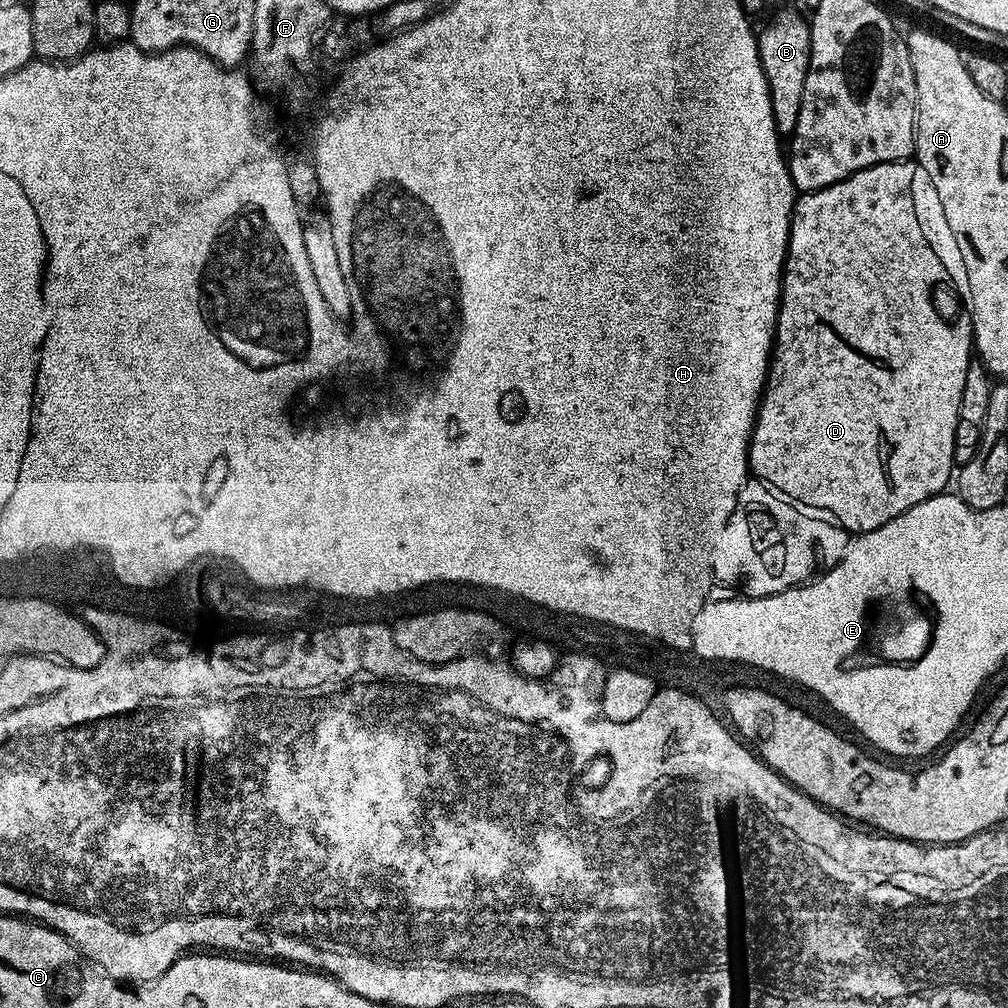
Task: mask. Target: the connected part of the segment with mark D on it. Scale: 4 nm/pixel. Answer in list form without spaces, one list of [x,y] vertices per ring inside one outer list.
[[[907,159],[907,160],[891,160],[891,161],[890,161],[890,162],[886,162],[886,163],[885,163],[885,164],[872,164],[872,165],[871,165],[871,166],[869,166],[869,167],[868,167],[868,168],[863,168],[863,169],[862,169],[862,170],[858,170],[858,171],[857,171],[857,172],[856,172],[856,173],[855,173],[855,174],[854,174],[854,175],[853,175],[853,176],[848,176],[848,177],[846,177],[846,178],[845,178],[845,180],[840,180],[840,181],[839,181],[839,182],[837,182],[837,184],[831,184],[831,185],[830,185],[830,187],[829,187],[829,188],[819,188],[819,189],[818,189],[818,191],[817,191],[817,192],[805,192],[805,193],[803,193],[803,194],[800,194],[800,195],[797,195],[797,198],[796,198],[796,205],[794,205],[794,207],[793,207],[793,208],[792,208],[792,225],[791,225],[791,226],[790,226],[790,234],[789,234],[789,235],[788,235],[788,256],[787,256],[787,257],[786,257],[786,259],[785,259],[785,260],[784,260],[784,275],[783,275],[783,276],[781,276],[781,277],[780,277],[780,308],[779,308],[779,310],[778,310],[778,311],[777,311],[777,312],[776,312],[776,335],[775,335],[775,337],[774,337],[774,339],[773,339],[773,341],[772,341],[772,351],[771,351],[771,353],[770,353],[770,363],[769,363],[769,365],[768,365],[768,374],[767,374],[767,377],[766,377],[766,379],[765,379],[765,381],[764,381],[764,393],[763,393],[763,394],[762,394],[762,395],[761,395],[761,396],[760,396],[760,407],[759,407],[759,408],[757,408],[757,410],[756,410],[756,424],[755,424],[755,425],[754,425],[754,426],[753,426],[753,427],[752,427],[752,438],[751,438],[751,440],[749,440],[749,442],[748,442],[748,467],[749,467],[749,469],[750,469],[750,472],[751,472],[751,475],[752,475],[752,476],[753,476],[753,477],[755,477],[755,479],[757,479],[757,480],[759,480],[759,481],[761,481],[761,482],[763,482],[763,483],[765,483],[765,484],[767,484],[767,485],[768,485],[768,487],[769,487],[769,488],[775,488],[775,489],[776,489],[776,491],[778,491],[778,492],[781,492],[781,493],[782,493],[782,495],[784,495],[784,496],[786,496],[786,497],[787,497],[787,496],[789,496],[789,495],[790,495],[790,494],[799,494],[799,495],[800,495],[800,498],[801,498],[801,499],[803,499],[803,500],[808,500],[808,501],[810,501],[810,502],[818,502],[818,503],[819,503],[819,504],[820,504],[820,511],[821,511],[821,513],[824,513],[824,514],[827,514],[827,515],[828,515],[828,516],[829,516],[829,517],[831,517],[831,519],[833,519],[833,520],[835,520],[835,521],[836,521],[836,523],[837,523],[837,524],[839,524],[839,525],[840,525],[840,527],[841,527],[841,528],[847,528],[847,529],[849,529],[849,530],[855,530],[855,528],[860,528],[860,529],[856,529],[856,530],[867,530],[867,531],[869,531],[869,532],[873,532],[873,531],[874,531],[874,530],[878,530],[878,526],[886,526],[886,522],[890,522],[890,521],[891,521],[891,520],[893,520],[893,519],[894,519],[894,518],[898,518],[898,517],[899,517],[899,516],[900,516],[900,515],[902,515],[902,514],[903,514],[903,512],[905,512],[905,511],[906,511],[906,510],[910,510],[910,509],[911,509],[911,508],[913,508],[913,507],[914,507],[914,506],[918,506],[918,502],[926,502],[926,501],[927,501],[927,500],[929,500],[929,499],[930,499],[930,498],[931,498],[931,497],[932,497],[932,496],[938,496],[938,495],[941,495],[941,493],[943,493],[943,492],[944,492],[944,491],[945,491],[945,489],[947,489],[947,488],[944,488],[944,487],[946,487],[946,486],[947,486],[947,484],[948,484],[948,487],[949,487],[949,484],[950,484],[950,481],[951,481],[951,480],[952,480],[952,479],[953,479],[953,476],[954,476],[954,450],[955,450],[955,449],[956,449],[956,446],[957,446],[957,443],[958,443],[958,437],[956,437],[956,428],[957,428],[957,429],[959,429],[959,428],[960,428],[960,427],[961,427],[961,423],[960,423],[960,403],[961,403],[961,402],[962,402],[962,386],[966,386],[966,370],[967,370],[967,369],[968,369],[968,365],[969,365],[969,364],[971,364],[971,363],[973,363],[973,360],[974,360],[974,345],[973,345],[973,342],[972,342],[972,295],[971,295],[971,294],[970,294],[970,282],[969,282],[969,281],[968,281],[968,278],[967,278],[967,276],[966,276],[966,262],[964,262],[964,261],[963,261],[963,260],[962,260],[962,254],[961,254],[961,253],[960,253],[960,251],[959,251],[959,250],[958,250],[958,242],[957,242],[957,241],[956,241],[956,240],[955,240],[955,236],[954,236],[954,234],[953,234],[953,233],[952,233],[952,232],[949,232],[949,231],[947,231],[947,230],[941,230],[941,232],[940,232],[940,233],[938,233],[938,234],[937,234],[937,236],[931,236],[931,234],[930,234],[930,233],[928,233],[928,232],[924,232],[924,228],[923,228],[923,226],[922,226],[922,225],[920,225],[920,216],[919,216],[919,214],[918,214],[918,213],[916,213],[916,196],[915,196],[915,194],[914,194],[914,193],[912,193],[912,187],[914,187],[914,186],[915,186],[915,184],[916,184],[916,172],[917,172],[917,176],[918,176],[918,168],[917,168],[917,165],[916,165],[916,164],[915,164],[915,163],[913,163],[913,161],[912,161],[912,160],[911,160],[911,159]]]

